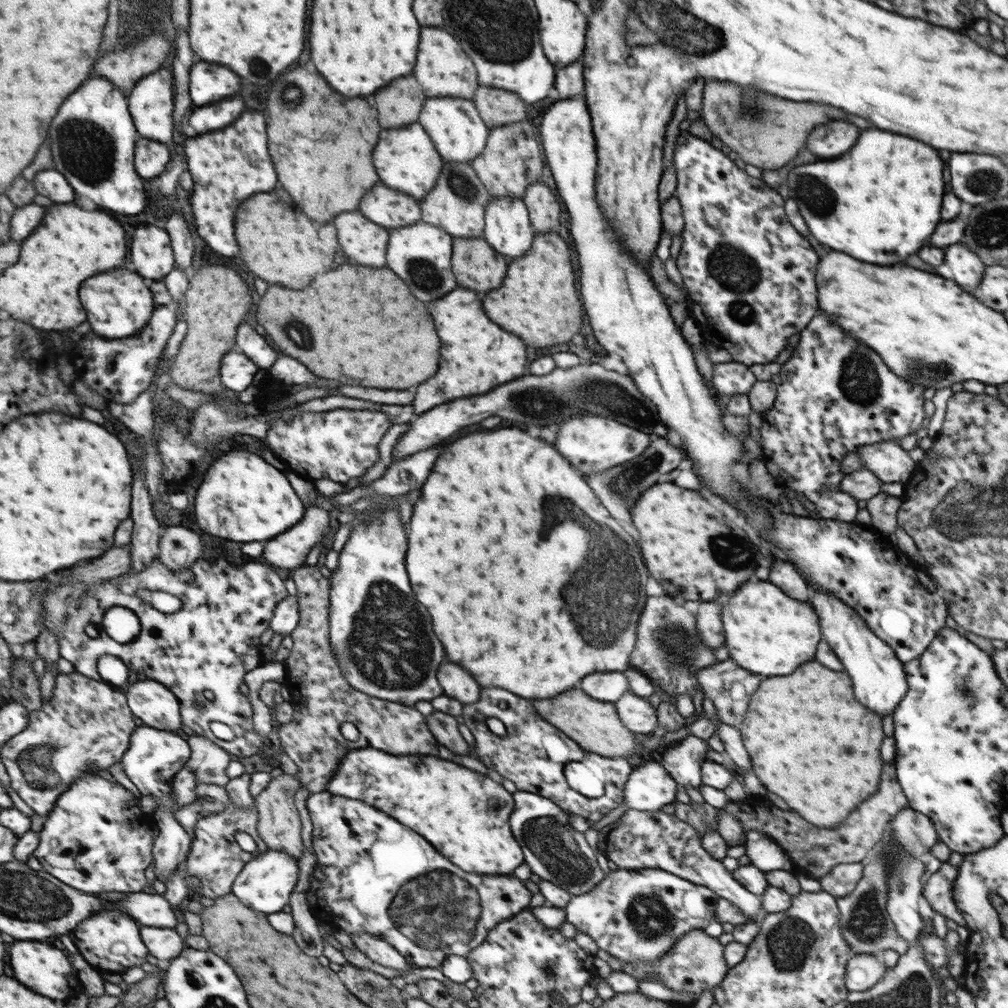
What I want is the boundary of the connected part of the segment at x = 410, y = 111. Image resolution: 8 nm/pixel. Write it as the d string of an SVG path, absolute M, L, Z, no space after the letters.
M411 76L397 78L397 82L377 90L373 98L377 106L377 118L381 118L381 126L385 128L399 128L415 122L421 102L425 100L419 84Z

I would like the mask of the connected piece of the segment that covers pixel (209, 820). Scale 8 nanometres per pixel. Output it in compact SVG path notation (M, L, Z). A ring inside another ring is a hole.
M233 802L229 808L225 808L219 814L198 819L192 849L185 866L187 874L202 881L202 896L216 900L231 894L237 877L240 876L240 872L246 868L246 865L270 849L260 835L259 823L260 812L256 805L249 810L243 810L243 808L237 808ZM237 832L249 834L256 842L256 849L252 852L241 850L241 846L235 840Z

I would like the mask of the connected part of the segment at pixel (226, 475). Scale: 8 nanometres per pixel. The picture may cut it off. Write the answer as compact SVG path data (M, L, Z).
M239 450L219 458L209 468L195 500L197 512L194 516L199 526L213 536L229 538L235 542L273 540L277 534L283 534L301 522L307 510L289 478L281 470L257 454Z

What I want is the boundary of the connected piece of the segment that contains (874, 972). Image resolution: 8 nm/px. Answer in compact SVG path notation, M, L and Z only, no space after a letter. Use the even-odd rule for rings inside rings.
M851 955L846 966L844 986L848 992L863 992L872 987L887 970L878 956Z

